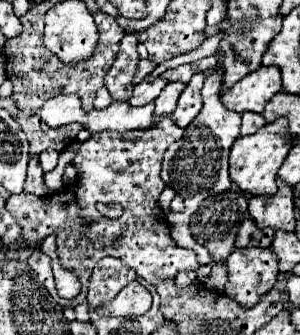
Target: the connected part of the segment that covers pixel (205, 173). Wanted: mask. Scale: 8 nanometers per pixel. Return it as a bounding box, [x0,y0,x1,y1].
[162,67,240,281]

